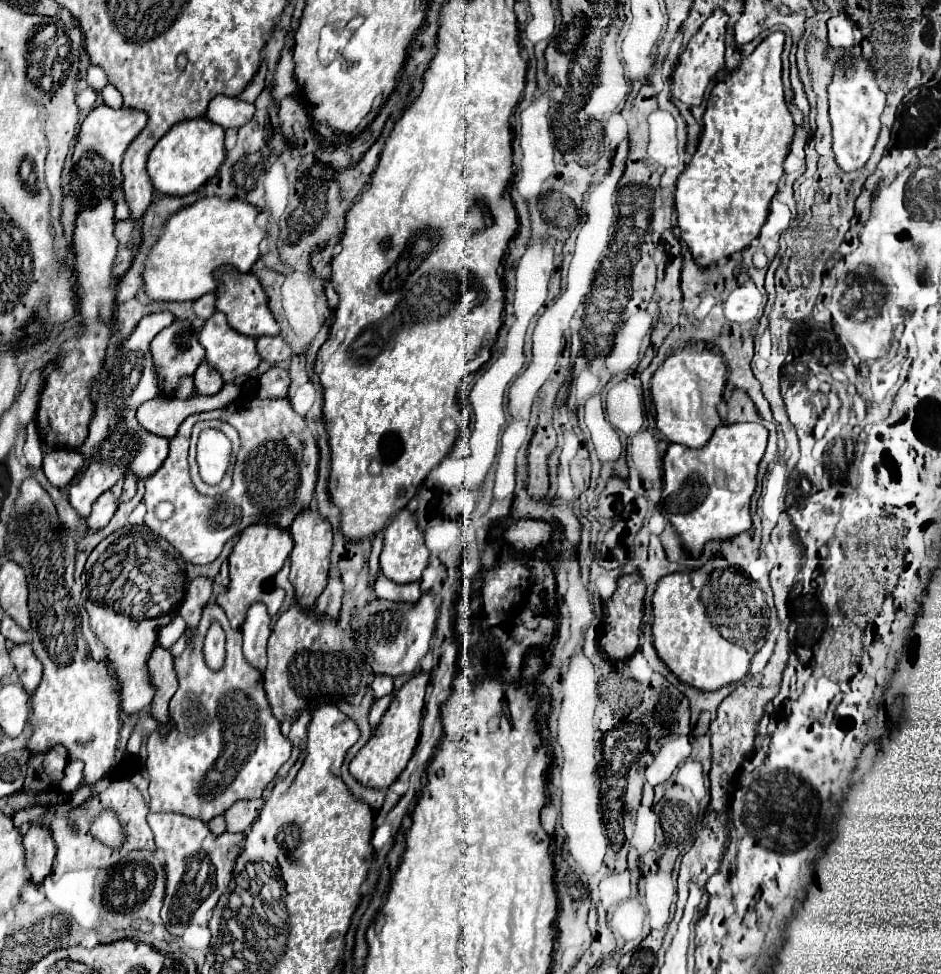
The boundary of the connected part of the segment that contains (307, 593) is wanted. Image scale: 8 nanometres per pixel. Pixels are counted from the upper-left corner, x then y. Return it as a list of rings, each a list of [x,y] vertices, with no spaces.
[[[305,509],[301,511],[301,515],[297,515],[289,527],[289,533],[295,541],[295,547],[291,551],[291,575],[289,575],[289,581],[293,583],[295,587],[295,597],[297,597],[297,603],[303,607],[303,609],[309,609],[315,605],[317,597],[321,595],[323,587],[325,587],[325,581],[327,581],[327,575],[329,575],[329,553],[331,553],[331,539],[333,539],[333,533],[331,533],[331,525],[329,521],[319,521],[317,523],[317,513],[313,509]]]

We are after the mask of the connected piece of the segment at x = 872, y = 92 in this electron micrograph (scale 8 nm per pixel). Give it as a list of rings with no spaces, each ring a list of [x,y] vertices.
[[[855,61],[851,67],[835,67],[829,85],[829,119],[833,127],[833,153],[841,171],[859,171],[871,157],[879,135],[879,117],[885,107],[885,93],[877,87],[873,69],[867,61]]]

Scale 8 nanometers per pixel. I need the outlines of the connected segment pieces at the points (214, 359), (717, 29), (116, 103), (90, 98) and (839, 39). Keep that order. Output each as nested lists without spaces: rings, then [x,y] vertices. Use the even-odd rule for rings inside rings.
[[[215,311],[205,321],[205,327],[199,333],[199,343],[205,347],[205,359],[221,373],[225,383],[251,373],[261,361],[255,347],[257,341],[231,329],[221,311]]]
[[[713,11],[713,15],[701,25],[697,35],[691,37],[687,49],[681,53],[679,63],[671,77],[671,93],[675,99],[687,105],[701,105],[703,93],[711,81],[711,77],[725,65],[725,25],[727,25],[725,11]]]
[[[109,83],[109,85],[105,85],[103,87],[103,91],[101,91],[101,95],[103,95],[103,101],[105,101],[105,105],[109,105],[111,109],[119,109],[121,107],[121,93]]]
[[[85,89],[85,91],[81,91],[81,93],[77,95],[77,107],[79,107],[79,111],[81,111],[83,115],[93,109],[95,97],[97,97],[97,93],[95,93],[93,89]]]
[[[839,15],[829,19],[829,47],[833,49],[853,49],[855,37],[853,37],[853,25],[847,15]]]

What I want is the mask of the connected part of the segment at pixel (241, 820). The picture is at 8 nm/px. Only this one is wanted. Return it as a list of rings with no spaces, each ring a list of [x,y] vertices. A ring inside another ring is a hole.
[[[263,797],[259,799],[245,799],[245,801],[237,801],[233,807],[229,807],[225,811],[225,819],[227,819],[227,831],[229,833],[243,833],[247,831],[253,821],[259,817],[259,811],[263,807]]]

